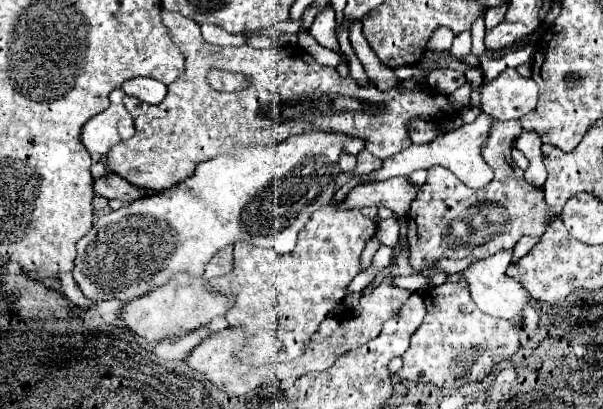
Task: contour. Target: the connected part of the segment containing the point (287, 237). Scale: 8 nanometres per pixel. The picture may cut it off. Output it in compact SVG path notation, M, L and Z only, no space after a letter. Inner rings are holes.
M304 132L268 150L256 146L242 146L236 148L234 156L222 154L212 160L200 162L194 174L178 182L176 186L152 196L138 198L116 212L110 210L98 216L90 232L76 244L78 256L72 276L82 294L88 300L96 302L108 300L112 294L120 294L130 286L138 284L142 284L142 290L164 286L178 272L200 276L206 262L214 256L214 252L238 240L278 250L292 248L296 246L300 226L304 226L304 222L308 222L308 218L318 208L332 202L336 178L340 172L338 166L340 154L348 152L356 156L360 150L364 150L364 142L360 142L360 138L348 138L328 132ZM102 268L112 268L112 274L102 274ZM150 274L152 274L152 288L150 284L146 284L146 276Z

